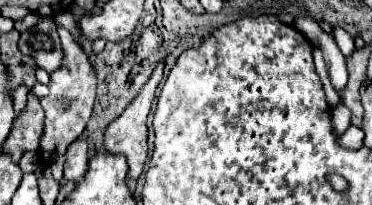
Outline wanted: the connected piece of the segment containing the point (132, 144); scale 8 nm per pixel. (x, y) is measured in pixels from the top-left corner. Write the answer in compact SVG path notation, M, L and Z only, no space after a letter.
M159 63L155 73L151 75L149 83L143 87L143 91L139 91L139 95L133 99L133 103L127 107L127 111L123 111L123 115L119 115L119 119L109 123L107 131L105 131L103 145L105 145L107 153L111 153L111 155L125 155L125 159L129 163L129 177L135 179L135 181L141 175L145 159L147 159L147 151L149 151L149 143L147 143L147 115L151 111L155 89L157 89L161 77L163 77L163 63Z

